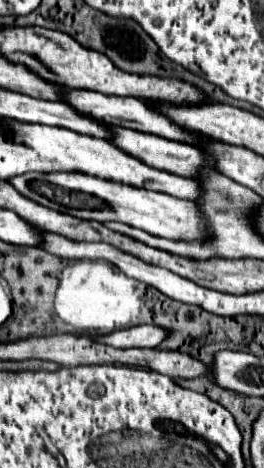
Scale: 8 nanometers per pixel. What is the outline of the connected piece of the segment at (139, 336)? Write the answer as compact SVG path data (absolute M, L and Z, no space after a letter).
M134 326L122 332L112 332L110 336L96 338L98 342L116 346L116 348L156 348L168 336L166 328L160 326Z

